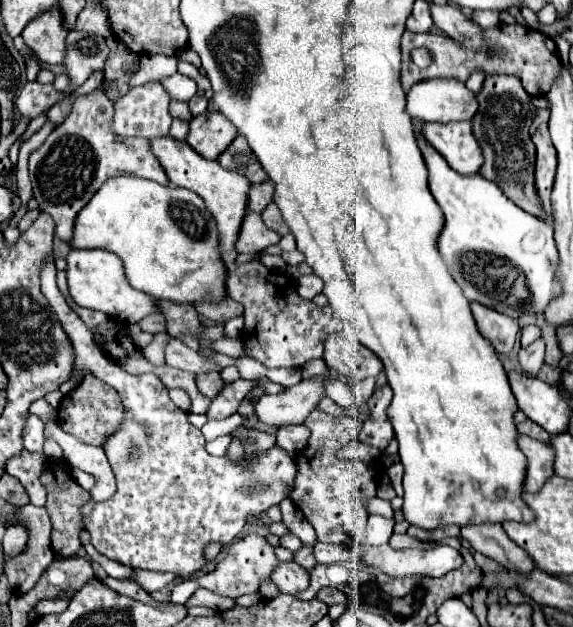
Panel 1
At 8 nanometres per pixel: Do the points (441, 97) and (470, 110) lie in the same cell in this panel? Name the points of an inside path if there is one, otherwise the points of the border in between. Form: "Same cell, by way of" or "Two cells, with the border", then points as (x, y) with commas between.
Same cell, by way of (456, 106)

